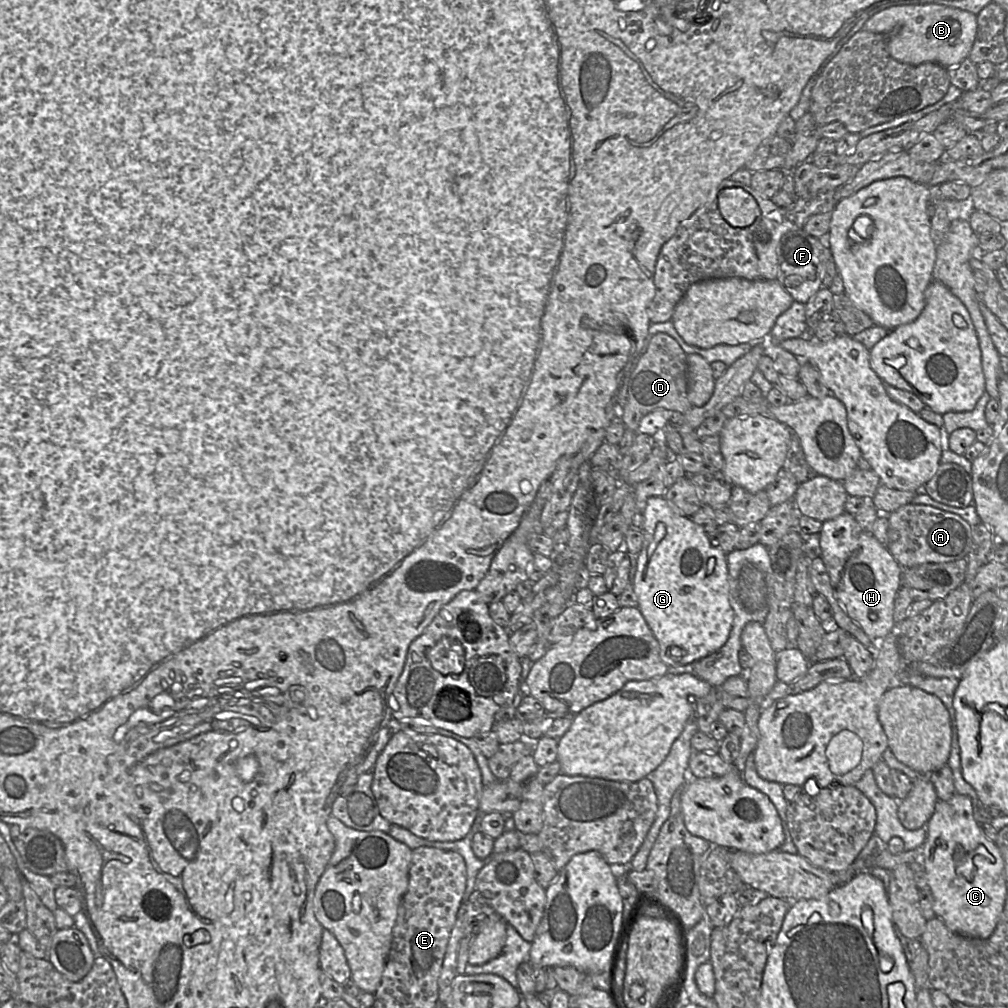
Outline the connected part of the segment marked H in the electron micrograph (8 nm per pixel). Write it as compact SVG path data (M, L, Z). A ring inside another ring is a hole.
M844 512L822 523L820 531L821 558L831 579L835 597L873 641L884 638L896 627L893 619L894 601L901 588L903 568L872 533L863 532L853 515Z

